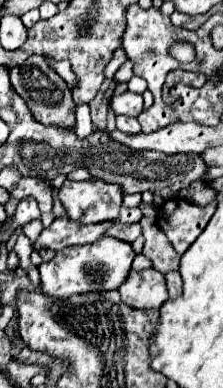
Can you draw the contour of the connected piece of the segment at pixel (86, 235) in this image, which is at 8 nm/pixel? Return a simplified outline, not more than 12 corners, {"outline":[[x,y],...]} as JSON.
{"outline":[[67,215],[53,221],[35,249],[53,251],[99,239],[113,223],[83,225]]}

